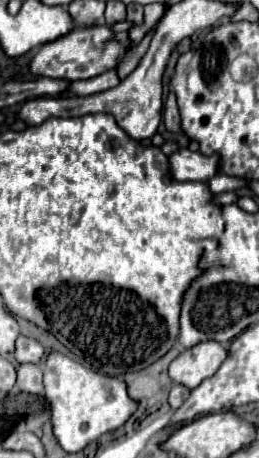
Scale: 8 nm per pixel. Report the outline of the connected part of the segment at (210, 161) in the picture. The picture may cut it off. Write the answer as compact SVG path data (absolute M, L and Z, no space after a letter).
M179 149L169 157L169 171L177 181L209 181L221 167L219 155Z

